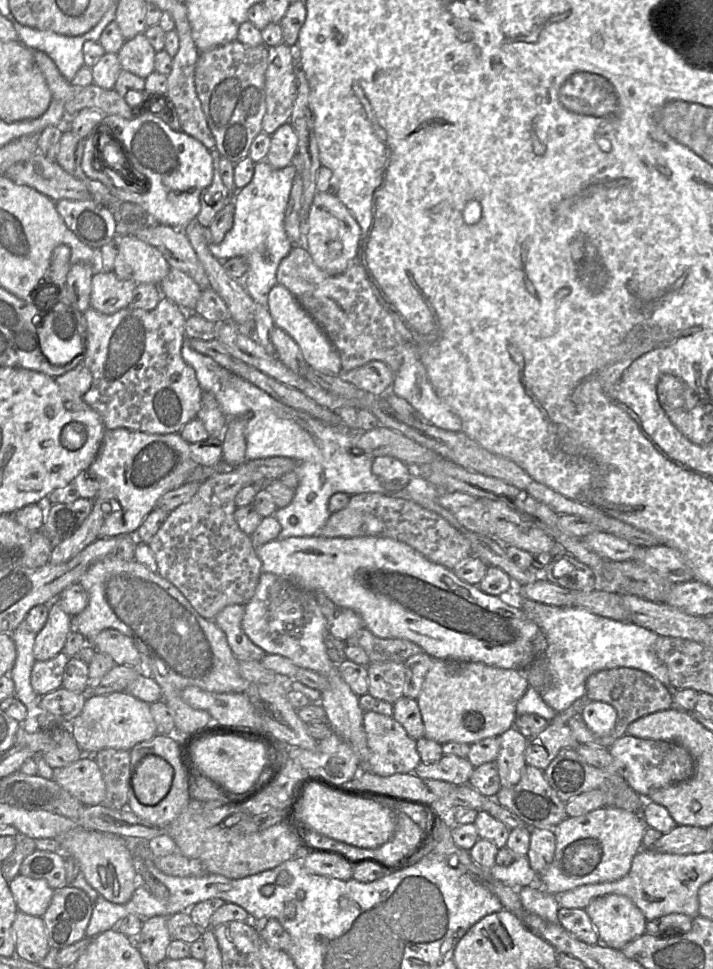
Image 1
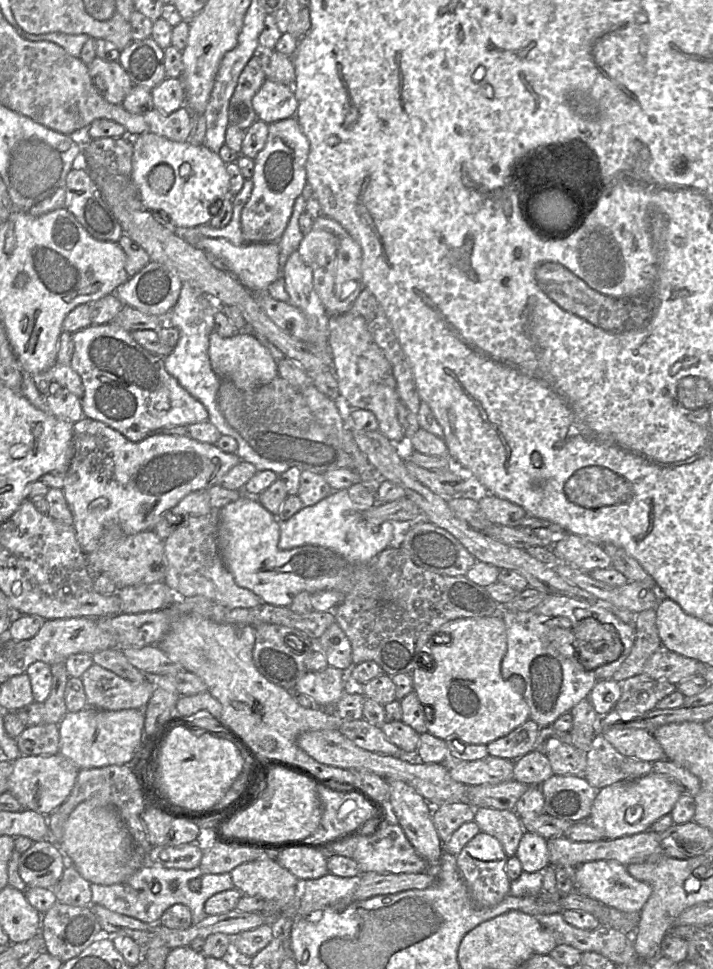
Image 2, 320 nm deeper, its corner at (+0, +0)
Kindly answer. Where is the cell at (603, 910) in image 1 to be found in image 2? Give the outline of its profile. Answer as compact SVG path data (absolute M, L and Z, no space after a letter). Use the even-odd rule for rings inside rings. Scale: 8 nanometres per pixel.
M615 860L586 862L573 872L573 890L625 913L640 913L648 901L652 887L633 878L626 866Z

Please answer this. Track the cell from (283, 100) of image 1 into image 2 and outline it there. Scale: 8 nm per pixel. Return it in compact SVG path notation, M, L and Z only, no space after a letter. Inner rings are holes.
M266 79L252 100L259 120L267 124L295 117L298 101L293 85Z

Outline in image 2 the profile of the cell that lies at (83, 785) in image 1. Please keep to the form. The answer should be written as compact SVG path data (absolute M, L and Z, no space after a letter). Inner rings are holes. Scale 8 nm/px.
M55 755L21 756L13 763L13 772L8 782L10 792L23 809L49 815L69 796L80 769L68 758Z

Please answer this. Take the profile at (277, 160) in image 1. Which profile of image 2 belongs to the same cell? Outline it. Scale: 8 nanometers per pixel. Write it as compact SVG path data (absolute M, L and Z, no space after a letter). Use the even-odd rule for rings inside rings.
M296 117L279 120L279 121L269 124L269 132L268 132L266 144L264 148L257 154L256 158L254 159L255 169L254 169L254 174L251 177L251 179L253 180L253 189L252 189L252 192L251 192L251 195L248 201L244 205L242 212L241 212L241 229L242 229L242 234L243 234L243 238L245 242L278 242L278 240L281 238L281 236L283 235L287 227L289 219L291 217L295 200L301 194L307 194L306 162L308 159L309 150L310 150L309 140L306 137L306 135L302 132L301 127Z

